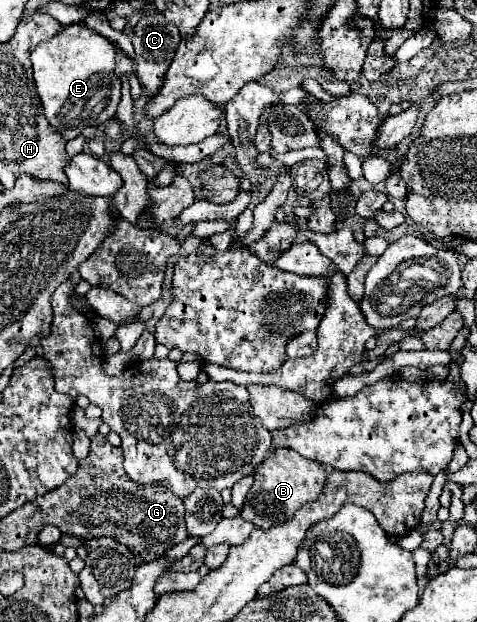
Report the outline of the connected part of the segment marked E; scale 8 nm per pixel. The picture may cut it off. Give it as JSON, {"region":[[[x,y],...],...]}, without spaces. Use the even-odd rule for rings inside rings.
{"region":[[[84,23],[64,25],[54,39],[40,43],[30,59],[44,115],[64,139],[74,139],[84,127],[102,125],[114,117],[120,103],[120,79],[114,75],[116,47],[106,37]]]}

